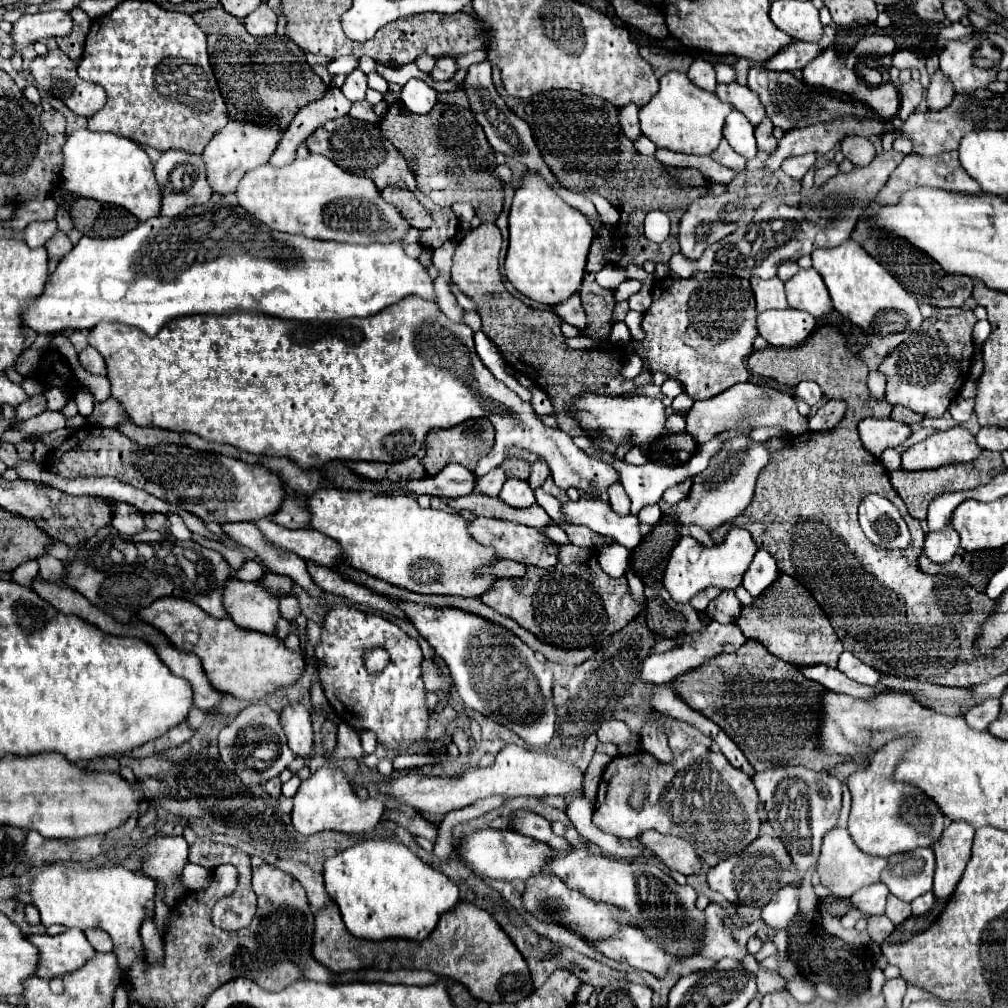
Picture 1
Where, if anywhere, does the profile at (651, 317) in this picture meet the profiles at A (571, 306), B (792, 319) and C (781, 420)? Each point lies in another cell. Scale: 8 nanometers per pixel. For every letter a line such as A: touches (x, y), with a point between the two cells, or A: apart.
A: apart
B: touches (755, 324)
C: touches (720, 392)

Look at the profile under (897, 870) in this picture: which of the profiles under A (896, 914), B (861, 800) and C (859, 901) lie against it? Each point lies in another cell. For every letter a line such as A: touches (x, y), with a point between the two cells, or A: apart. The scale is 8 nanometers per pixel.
A: touches (899, 898)
B: touches (909, 850)
C: touches (886, 885)

